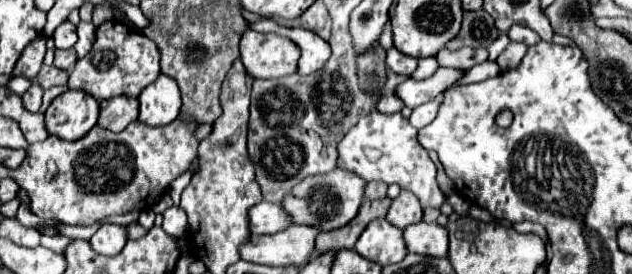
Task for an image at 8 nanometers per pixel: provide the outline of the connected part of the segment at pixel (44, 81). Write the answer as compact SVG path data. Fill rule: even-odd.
M43 65L37 75L37 81L43 89L51 89L55 85L67 85L67 79L69 79L67 71L61 71L57 67L47 67L47 65Z

